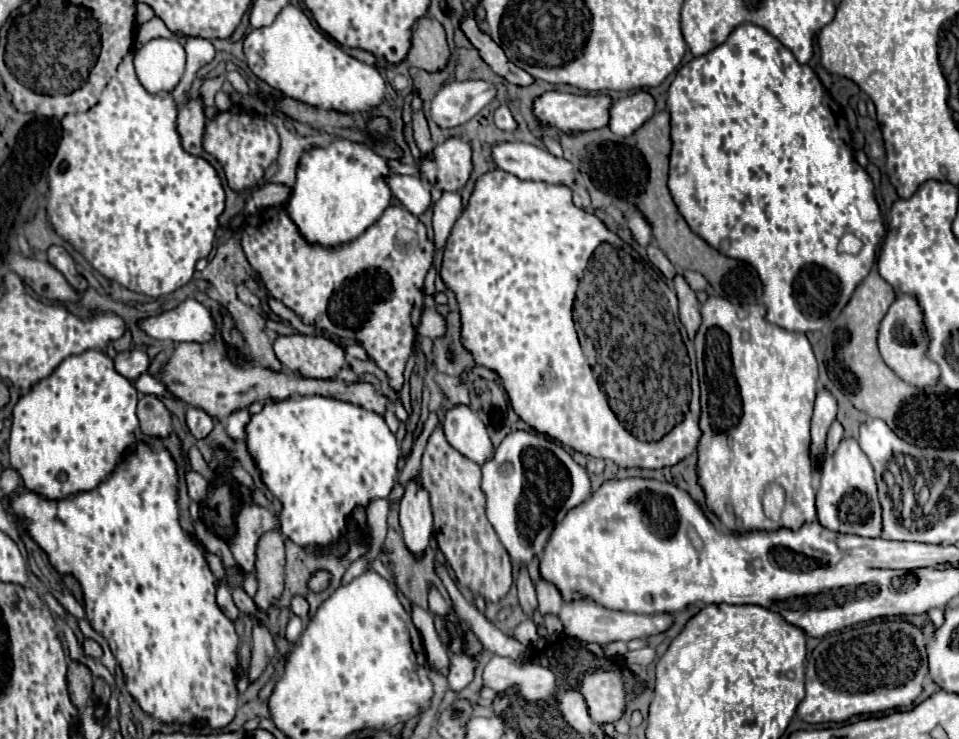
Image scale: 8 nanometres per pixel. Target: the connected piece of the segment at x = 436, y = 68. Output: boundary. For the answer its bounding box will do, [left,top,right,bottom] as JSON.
[404,18,450,72]

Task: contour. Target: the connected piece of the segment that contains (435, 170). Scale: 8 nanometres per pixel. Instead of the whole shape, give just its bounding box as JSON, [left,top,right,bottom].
[418,138,472,190]

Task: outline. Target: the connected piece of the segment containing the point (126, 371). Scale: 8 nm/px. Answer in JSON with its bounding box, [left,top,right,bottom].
[114,348,148,380]

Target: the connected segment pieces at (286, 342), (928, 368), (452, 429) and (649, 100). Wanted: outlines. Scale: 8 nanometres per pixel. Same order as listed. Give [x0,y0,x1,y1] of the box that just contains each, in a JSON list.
[[274,336,350,380],[878,294,940,386],[442,404,492,464],[610,92,654,136]]

